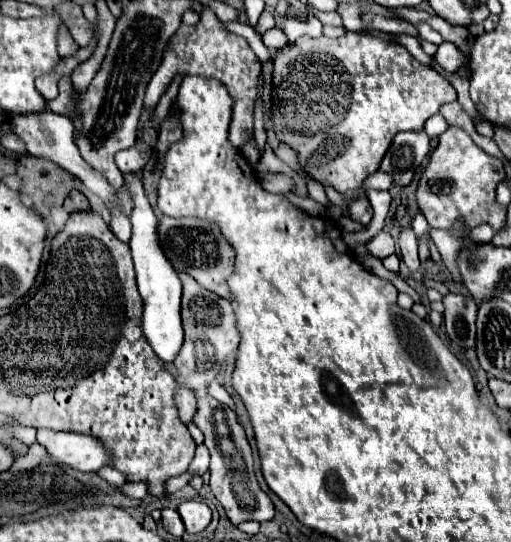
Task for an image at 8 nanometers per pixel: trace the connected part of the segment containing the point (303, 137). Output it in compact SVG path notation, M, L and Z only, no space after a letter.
M347 31L345 35L341 37L299 37L297 41L293 43L287 43L283 49L277 51L277 55L271 59L273 61L273 73L271 73L271 119L273 119L273 131L277 135L277 139L285 145L289 145L295 153L297 153L297 163L299 163L299 169L303 169L311 179L319 181L321 185L331 185L335 191L339 193L345 193L345 195L351 195L353 191L357 191L363 181L375 173L381 165L381 159L385 155L385 151L389 149L393 137L399 133L399 131L419 131L423 129L425 121L435 115L445 103L451 103L457 99L457 91L453 89L453 85L449 81L445 81L443 77L439 77L439 73L435 73L431 67L419 63L403 45L395 45L395 43L389 43L381 37L375 37L375 35L361 35L361 33L355 33L355 31Z

